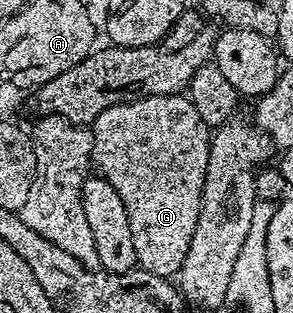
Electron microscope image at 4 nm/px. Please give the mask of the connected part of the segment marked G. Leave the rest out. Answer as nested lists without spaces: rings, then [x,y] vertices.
[[[171,94],[150,96],[137,102],[106,108],[106,112],[96,118],[90,129],[91,165],[99,177],[114,184],[114,192],[118,192],[118,196],[122,196],[122,204],[126,204],[126,216],[130,216],[130,236],[134,236],[134,252],[139,269],[167,279],[179,275],[186,254],[190,252],[190,240],[200,216],[206,168],[212,147],[210,128],[202,116],[198,116],[198,111],[187,96]]]

